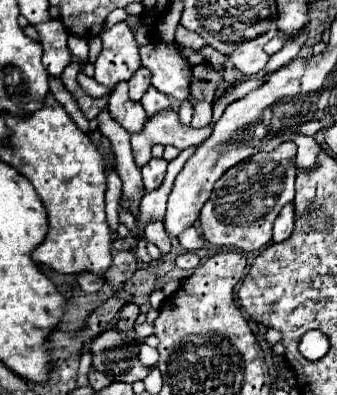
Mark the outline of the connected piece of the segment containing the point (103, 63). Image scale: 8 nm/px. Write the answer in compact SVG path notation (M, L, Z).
M127 22L103 30L101 36L103 50L95 62L95 80L113 90L119 82L127 82L139 70L139 46Z

